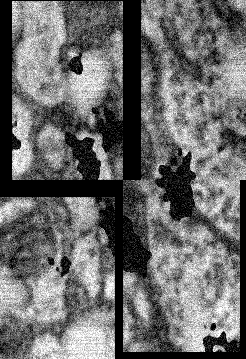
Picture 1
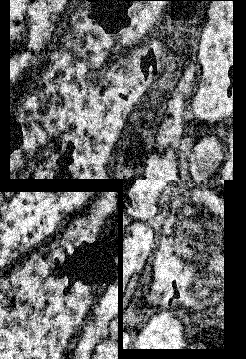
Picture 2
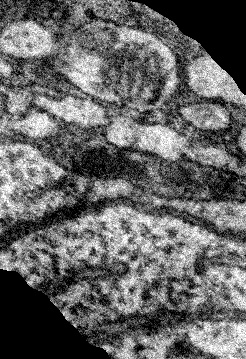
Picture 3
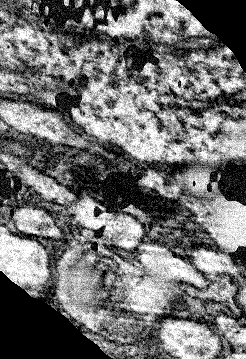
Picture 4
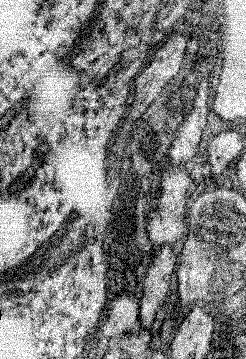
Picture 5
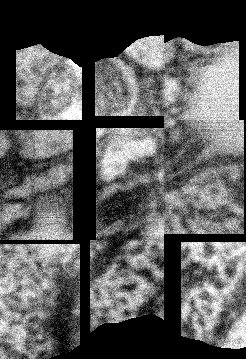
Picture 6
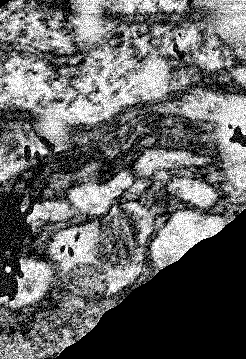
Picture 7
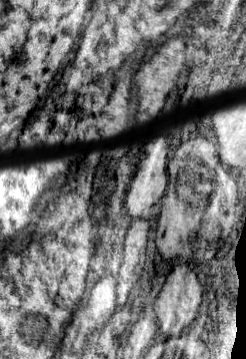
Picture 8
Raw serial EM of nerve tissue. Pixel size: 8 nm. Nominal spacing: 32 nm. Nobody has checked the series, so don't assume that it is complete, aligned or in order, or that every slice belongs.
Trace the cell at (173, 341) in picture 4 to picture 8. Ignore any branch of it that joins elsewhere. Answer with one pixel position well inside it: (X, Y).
(180, 297)

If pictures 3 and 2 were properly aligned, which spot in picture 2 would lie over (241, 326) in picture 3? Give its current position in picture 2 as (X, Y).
(65, 10)

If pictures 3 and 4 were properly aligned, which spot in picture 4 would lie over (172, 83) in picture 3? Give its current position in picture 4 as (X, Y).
(64, 264)

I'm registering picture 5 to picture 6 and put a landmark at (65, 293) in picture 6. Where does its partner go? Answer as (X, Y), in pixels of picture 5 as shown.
(32, 275)

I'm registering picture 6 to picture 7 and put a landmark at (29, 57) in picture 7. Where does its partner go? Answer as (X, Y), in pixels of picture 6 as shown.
(158, 286)

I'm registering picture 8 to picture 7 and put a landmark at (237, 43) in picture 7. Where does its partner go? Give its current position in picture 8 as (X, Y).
(125, 6)

